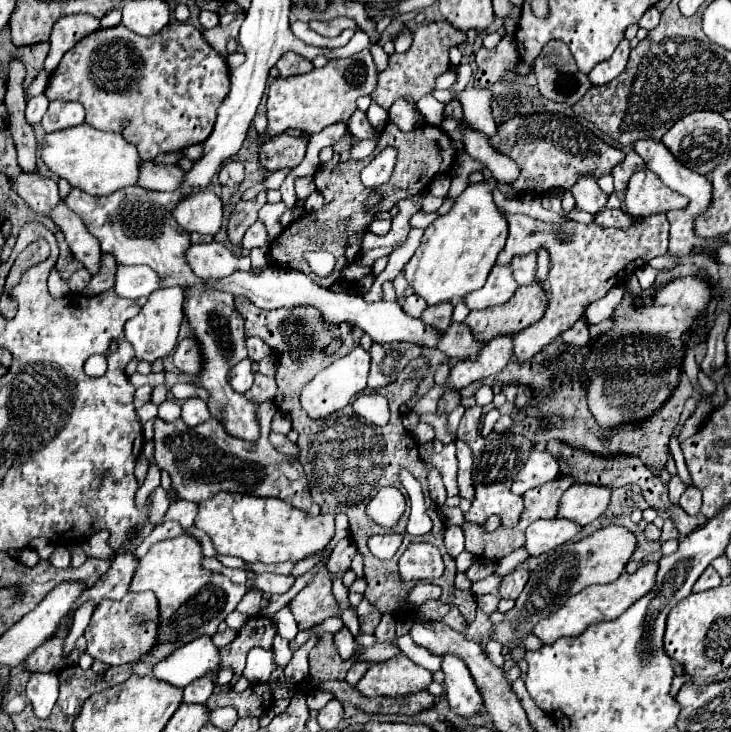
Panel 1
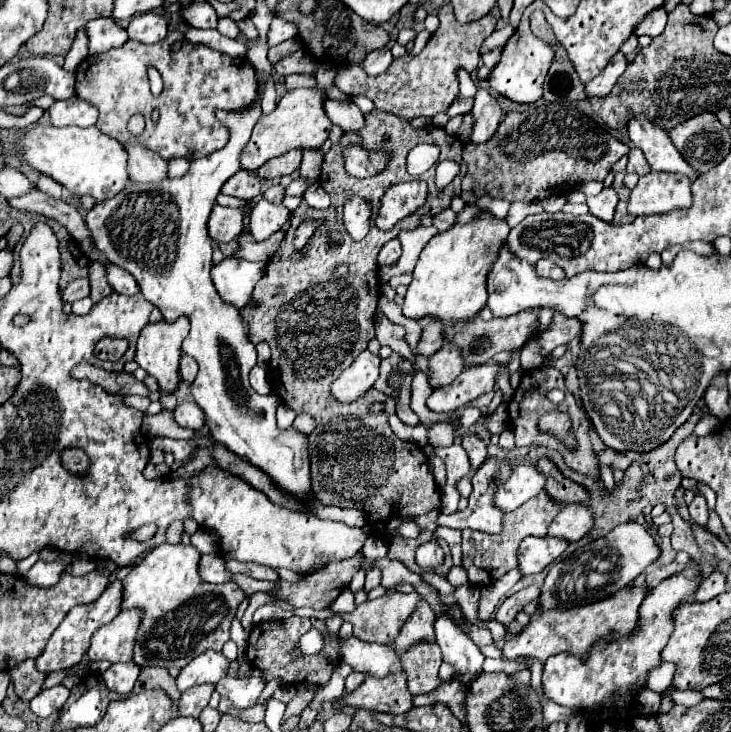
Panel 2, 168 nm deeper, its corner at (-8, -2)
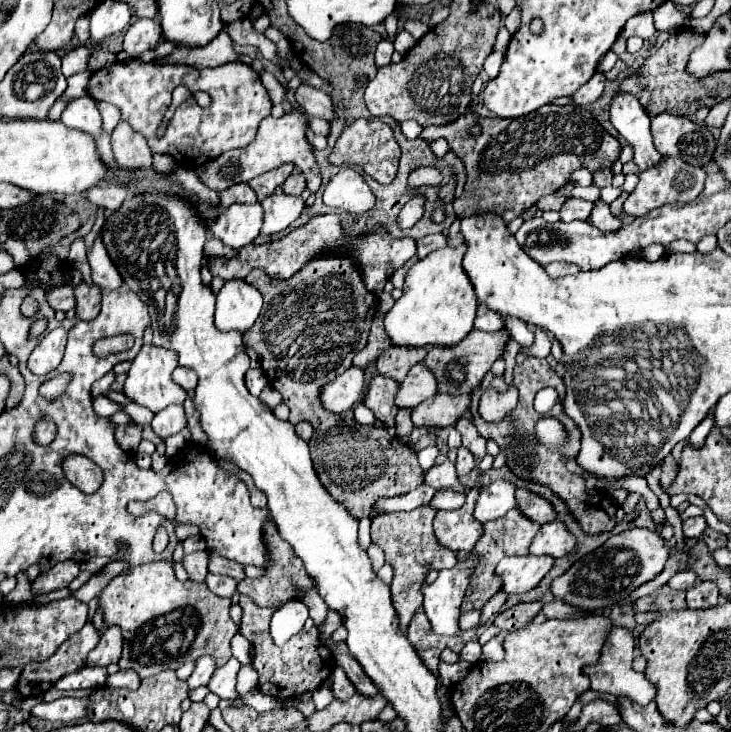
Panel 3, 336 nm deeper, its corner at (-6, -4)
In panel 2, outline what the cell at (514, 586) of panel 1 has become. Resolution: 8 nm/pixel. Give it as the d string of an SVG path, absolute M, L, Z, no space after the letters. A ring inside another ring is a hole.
M529 586L529 588L525 588L525 590L519 590L517 594L509 596L509 598L499 606L499 610L497 610L497 614L495 614L495 620L501 622L503 626L509 626L509 624L515 620L515 616L517 616L529 602L533 602L533 600L537 600L537 598L539 598L539 588L537 588L537 586Z

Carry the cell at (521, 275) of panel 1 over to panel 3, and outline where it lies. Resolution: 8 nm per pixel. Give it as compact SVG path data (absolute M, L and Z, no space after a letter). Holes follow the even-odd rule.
M551 262L551 264L545 266L545 272L547 272L551 278L561 278L561 276L579 272L579 268L577 268L575 264L567 264L567 262Z

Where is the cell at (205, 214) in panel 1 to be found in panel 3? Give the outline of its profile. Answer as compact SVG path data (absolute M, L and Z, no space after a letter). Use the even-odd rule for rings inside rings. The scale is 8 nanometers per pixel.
M255 202L255 204L231 204L231 208L219 210L217 218L211 224L211 234L229 248L241 248L259 236L261 224L263 224L263 208L259 202Z

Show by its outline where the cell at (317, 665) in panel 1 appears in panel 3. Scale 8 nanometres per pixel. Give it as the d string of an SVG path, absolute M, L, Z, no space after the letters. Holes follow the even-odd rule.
M241 596L239 600L243 608L243 620L239 632L249 638L253 646L253 668L259 674L259 690L275 696L277 700L291 700L299 696L301 692L319 688L333 672L335 660L333 654L319 642L319 634L315 628L301 630L299 634L291 636L291 640L285 646L275 646L269 634L269 620L271 614L278 608L259 608L249 596Z

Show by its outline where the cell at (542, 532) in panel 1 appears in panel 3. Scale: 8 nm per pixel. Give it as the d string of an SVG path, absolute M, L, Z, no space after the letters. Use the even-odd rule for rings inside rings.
M505 556L497 564L497 574L503 578L503 590L507 594L523 594L535 588L541 578L551 570L553 556Z

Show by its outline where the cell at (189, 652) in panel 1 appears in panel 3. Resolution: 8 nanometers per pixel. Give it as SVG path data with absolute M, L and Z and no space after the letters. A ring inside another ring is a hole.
M201 656L201 658L197 658L195 670L189 676L189 680L187 680L189 688L199 688L199 686L209 684L213 672L215 672L215 658L213 656Z

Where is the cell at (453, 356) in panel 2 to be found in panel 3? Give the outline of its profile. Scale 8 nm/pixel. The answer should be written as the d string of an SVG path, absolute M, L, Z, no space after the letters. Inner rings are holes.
M423 362L415 364L407 378L401 382L399 394L397 394L397 406L399 408L415 408L429 396L437 394L437 380L431 368L427 368Z

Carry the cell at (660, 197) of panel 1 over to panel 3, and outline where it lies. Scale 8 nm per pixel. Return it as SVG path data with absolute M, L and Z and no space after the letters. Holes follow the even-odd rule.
M663 158L663 162L657 164L657 168L649 168L639 174L639 184L625 200L623 210L625 214L631 214L631 216L643 216L671 202L693 202L705 184L705 176L707 174L703 168L695 168L691 164L685 164L683 160Z

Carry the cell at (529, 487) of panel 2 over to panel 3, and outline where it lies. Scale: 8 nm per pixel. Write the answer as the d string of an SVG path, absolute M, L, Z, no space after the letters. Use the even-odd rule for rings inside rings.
M509 480L491 482L487 488L481 490L481 496L479 496L475 512L473 512L475 520L485 524L485 522L497 520L497 518L505 516L509 510L513 510L517 506L515 490L517 490L517 486Z

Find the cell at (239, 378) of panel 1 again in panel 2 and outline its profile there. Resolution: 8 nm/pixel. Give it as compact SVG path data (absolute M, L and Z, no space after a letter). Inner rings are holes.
M255 366L255 368L251 370L251 374L249 374L249 382L251 382L253 390L259 392L259 394L269 394L269 392L271 392L267 370L261 368L261 366Z

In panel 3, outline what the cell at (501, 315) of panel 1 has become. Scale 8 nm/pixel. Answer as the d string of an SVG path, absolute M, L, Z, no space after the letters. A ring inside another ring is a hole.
M505 328L497 332L471 330L469 336L465 336L461 342L453 346L431 346L427 352L425 364L433 368L439 382L439 392L471 392L489 372L491 364L505 354L509 340L511 340L511 334Z

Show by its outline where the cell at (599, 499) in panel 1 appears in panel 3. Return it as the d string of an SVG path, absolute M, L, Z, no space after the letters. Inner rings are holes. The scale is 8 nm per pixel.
M553 520L541 526L541 530L537 532L529 554L551 554L553 558L561 558L565 554L569 554L573 550L573 546L577 544L575 536L569 532L569 528L565 526L565 522L561 520Z

